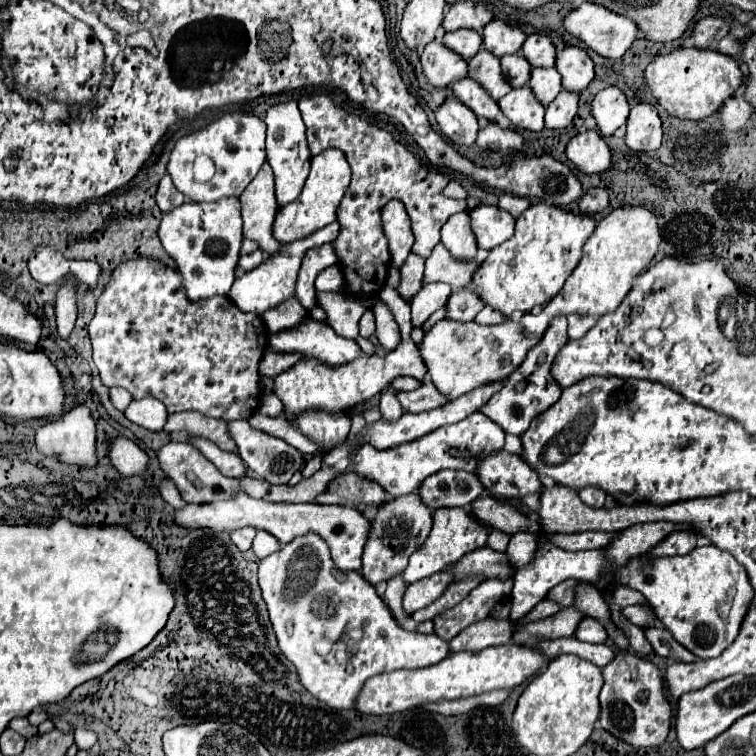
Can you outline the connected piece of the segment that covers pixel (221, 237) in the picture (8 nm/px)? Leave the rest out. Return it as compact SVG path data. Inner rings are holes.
M226 197L214 203L184 203L164 213L158 237L166 253L176 261L184 289L192 301L230 293L244 239L238 199Z

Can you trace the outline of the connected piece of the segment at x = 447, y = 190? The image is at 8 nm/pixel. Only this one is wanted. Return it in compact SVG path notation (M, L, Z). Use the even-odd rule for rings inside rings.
M450 181L450 183L444 187L442 193L444 193L446 197L450 197L450 199L466 199L466 191L464 191L462 185L456 183L456 181Z

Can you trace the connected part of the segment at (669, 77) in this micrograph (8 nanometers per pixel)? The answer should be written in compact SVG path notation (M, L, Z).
M680 47L666 55L656 55L656 59L646 67L644 79L652 89L656 101L678 119L704 119L714 115L724 99L732 97L742 83L740 63L724 53L696 47Z

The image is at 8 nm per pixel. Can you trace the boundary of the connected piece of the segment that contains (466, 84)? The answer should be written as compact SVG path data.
M464 77L452 85L454 97L458 97L466 107L470 107L478 117L494 121L500 113L498 103L470 77Z

